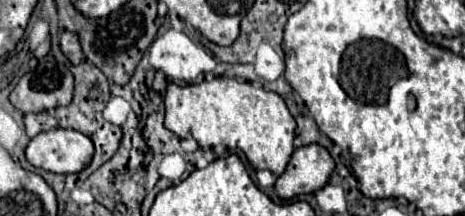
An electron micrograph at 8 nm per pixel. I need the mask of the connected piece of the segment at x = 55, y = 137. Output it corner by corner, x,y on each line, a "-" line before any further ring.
51,129
33,137
27,145
27,161
37,167
59,175
83,171
95,153
87,135
75,129

